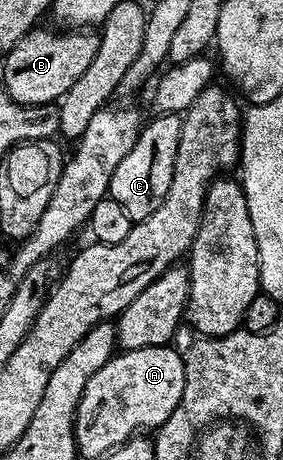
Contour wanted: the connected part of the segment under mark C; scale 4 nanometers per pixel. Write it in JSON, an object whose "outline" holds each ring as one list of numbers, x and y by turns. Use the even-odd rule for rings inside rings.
{"outline":[[159,114,151,123,139,131,139,139,133,144,129,156,117,164,111,177,109,197,117,200,125,212,129,212,132,223,153,216,169,192,169,180,173,180,173,164,177,160,177,144,181,136,181,118,178,114]]}

